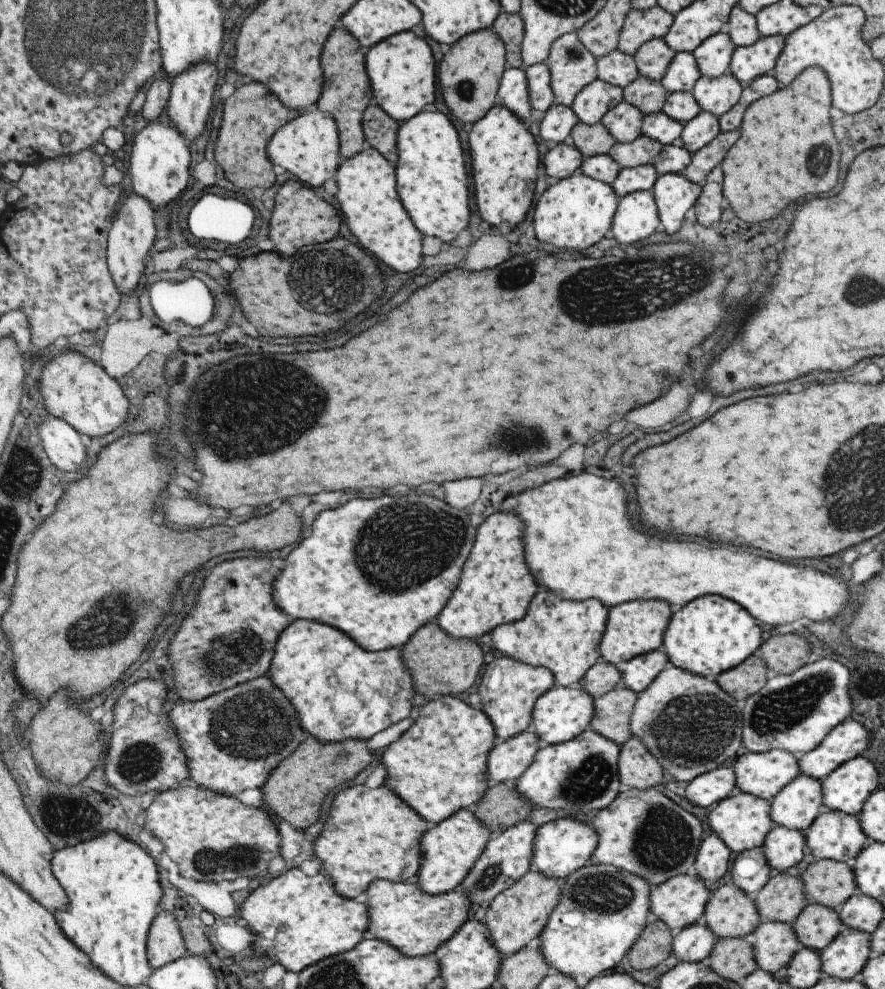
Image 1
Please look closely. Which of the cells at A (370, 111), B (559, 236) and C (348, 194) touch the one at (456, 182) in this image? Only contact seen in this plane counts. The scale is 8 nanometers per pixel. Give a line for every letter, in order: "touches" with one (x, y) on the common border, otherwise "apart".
A: touches (395, 145)
B: apart
C: touches (401, 203)

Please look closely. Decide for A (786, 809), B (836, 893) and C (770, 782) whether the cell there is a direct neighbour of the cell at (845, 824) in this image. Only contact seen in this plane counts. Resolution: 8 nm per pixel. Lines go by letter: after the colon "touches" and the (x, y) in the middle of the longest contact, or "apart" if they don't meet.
A: touches (812, 820)
B: touches (833, 860)
C: apart

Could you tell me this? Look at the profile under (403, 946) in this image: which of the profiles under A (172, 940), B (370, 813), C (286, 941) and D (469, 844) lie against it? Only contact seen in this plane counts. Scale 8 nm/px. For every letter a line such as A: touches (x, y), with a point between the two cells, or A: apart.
A: apart
B: touches (384, 879)
C: touches (367, 919)
D: touches (431, 893)

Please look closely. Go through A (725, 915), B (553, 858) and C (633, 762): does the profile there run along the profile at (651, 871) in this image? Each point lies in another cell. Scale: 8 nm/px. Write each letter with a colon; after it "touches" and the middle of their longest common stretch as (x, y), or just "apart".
A: apart
B: touches (596, 835)
C: touches (636, 788)

